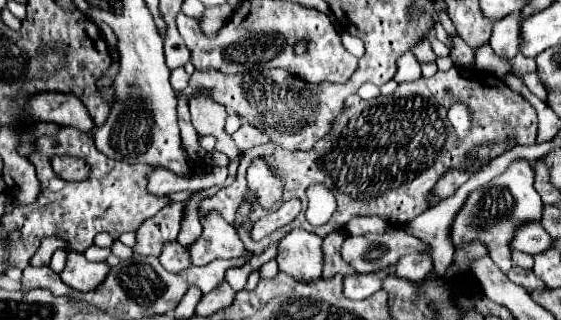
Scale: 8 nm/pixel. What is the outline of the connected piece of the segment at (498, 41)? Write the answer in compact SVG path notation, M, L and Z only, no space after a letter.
M515 16L499 20L493 24L493 34L489 44L495 48L499 56L513 58L519 52L519 22Z

